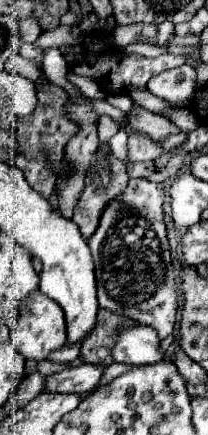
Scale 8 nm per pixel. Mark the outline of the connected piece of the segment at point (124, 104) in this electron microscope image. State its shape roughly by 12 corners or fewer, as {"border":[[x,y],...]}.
{"border":[[109,94],[107,102],[129,114],[133,108],[131,96]]}

